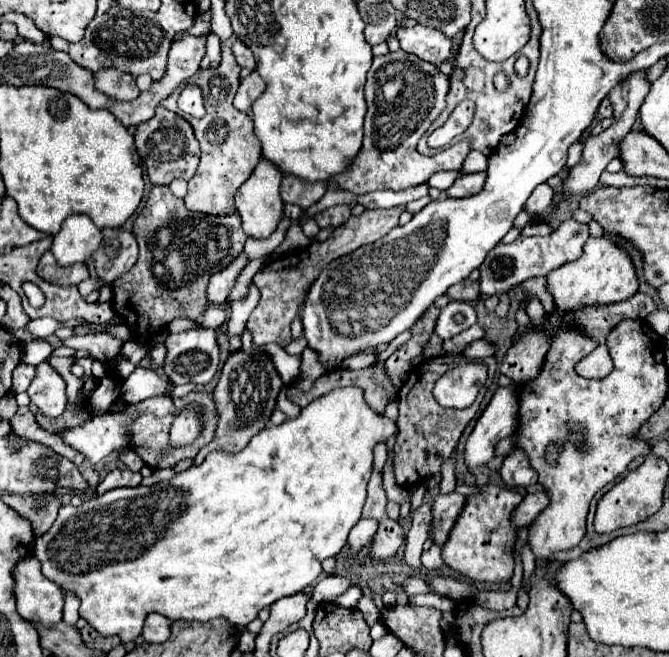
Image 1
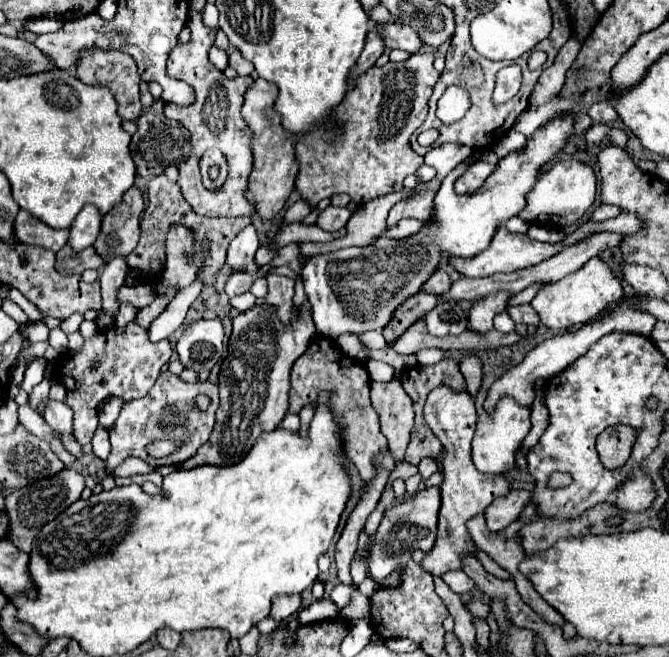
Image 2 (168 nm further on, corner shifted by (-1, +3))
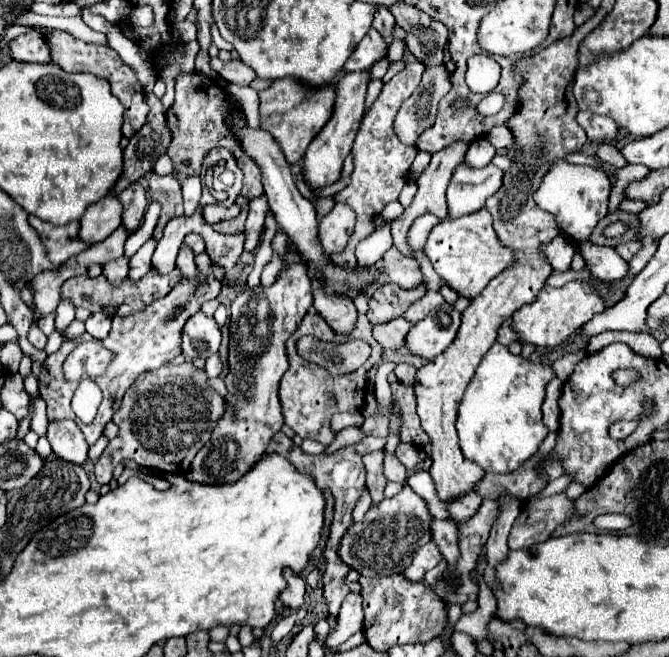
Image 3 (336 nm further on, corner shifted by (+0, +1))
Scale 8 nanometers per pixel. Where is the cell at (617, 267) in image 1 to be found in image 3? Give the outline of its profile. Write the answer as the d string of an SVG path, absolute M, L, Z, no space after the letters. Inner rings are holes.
M568 282L562 288L544 286L534 304L526 304L512 316L512 330L518 334L520 344L532 344L544 350L556 350L578 334L578 330L604 310L604 298L582 282Z

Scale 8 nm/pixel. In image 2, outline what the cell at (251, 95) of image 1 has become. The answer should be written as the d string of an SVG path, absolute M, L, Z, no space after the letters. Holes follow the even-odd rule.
M257 78L253 86L247 88L245 102L241 108L241 116L253 132L253 142L251 142L253 170L249 174L249 186L245 198L255 206L255 214L259 214L263 220L273 220L283 210L295 186L295 174L297 174L297 164L293 162L295 140L293 138L289 140L289 134L283 130L279 116L273 112L275 98L277 98L277 86L269 84L263 78Z

